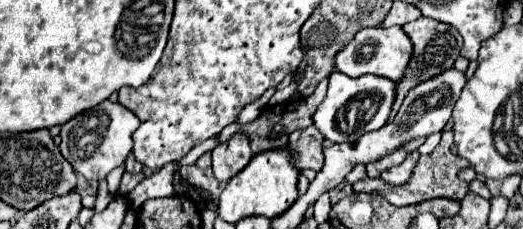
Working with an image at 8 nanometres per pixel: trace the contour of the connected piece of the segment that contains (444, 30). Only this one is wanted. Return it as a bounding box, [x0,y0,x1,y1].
[386,17,462,123]

